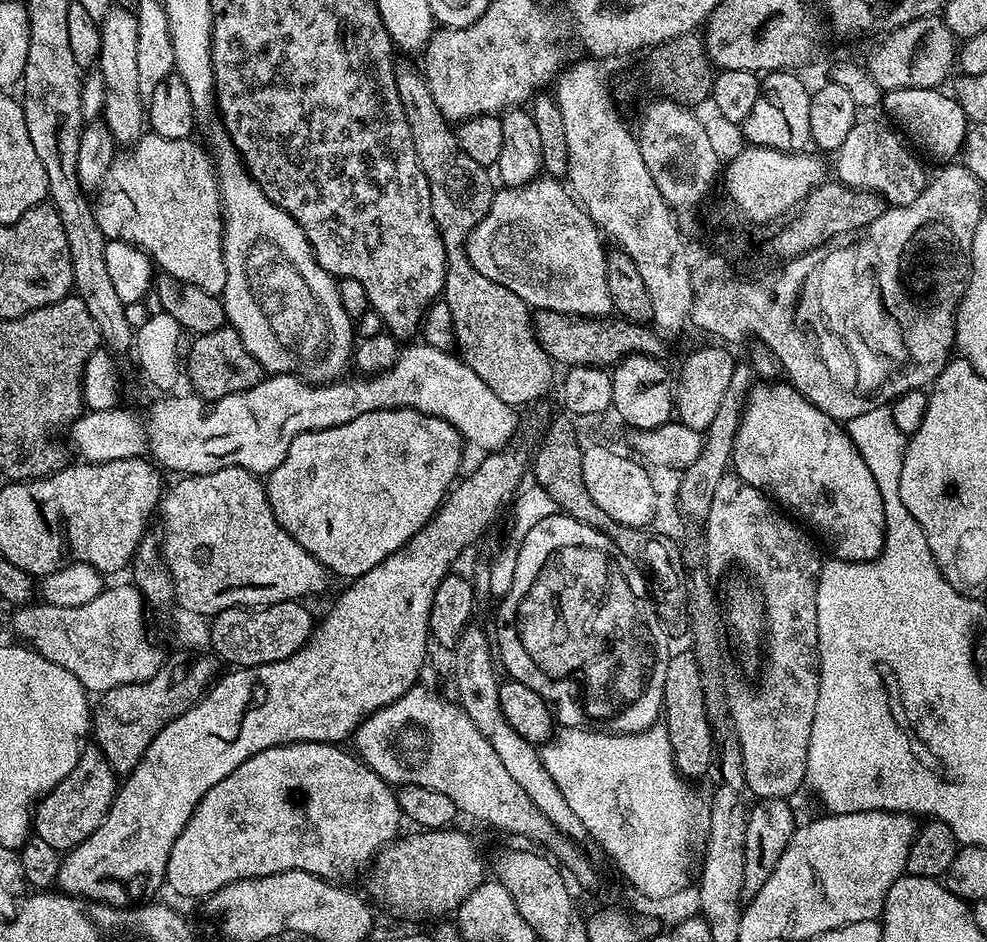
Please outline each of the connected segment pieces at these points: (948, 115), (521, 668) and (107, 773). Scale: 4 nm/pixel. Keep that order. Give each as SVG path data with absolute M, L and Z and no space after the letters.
M907 88L906 90L894 90L893 92L883 93L883 108L885 114L889 116L887 119L921 153L924 151L926 155L940 160L939 162L952 162L961 155L961 149L964 146L970 129L970 121L965 116L959 101L953 95L948 93L947 96L944 90L940 88Z
M555 514L543 518L542 522L526 534L519 546L513 585L510 587L510 592L499 601L500 609L496 612L494 644L498 649L498 660L503 671L505 668L511 679L516 680L519 684L525 684L530 690L534 690L534 694L538 694L545 702L549 702L554 709L555 719L565 728L603 729L605 732L621 732L622 734L644 732L647 728L651 728L661 719L664 710L662 685L666 683L670 639L655 613L652 598L649 596L649 581L646 579L645 573L641 572L639 566L634 562L626 558L606 534L565 514Z
M95 746L85 747L78 758L78 766L58 782L34 809L34 834L42 838L60 854L67 854L77 848L82 841L90 838L94 830L106 818L112 805L112 799L118 791L118 774L106 762L100 749Z

